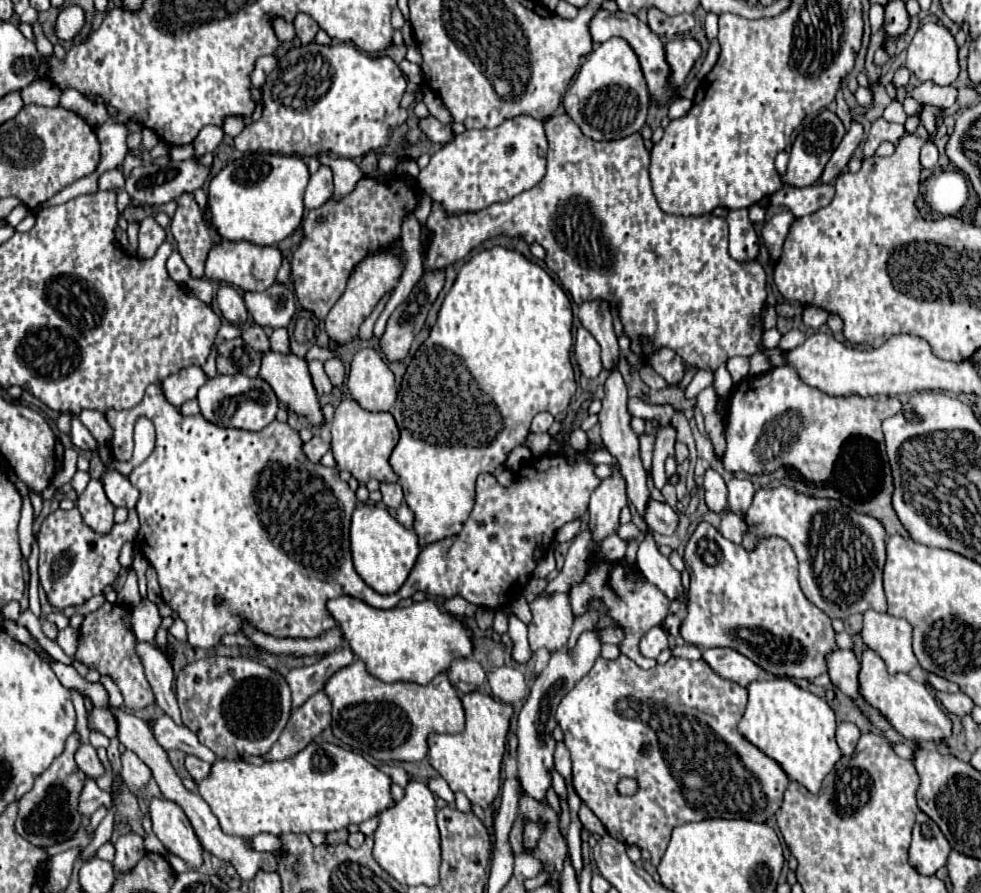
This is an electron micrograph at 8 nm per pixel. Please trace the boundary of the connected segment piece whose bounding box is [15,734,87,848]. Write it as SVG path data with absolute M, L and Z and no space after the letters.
M71 734L65 752L59 758L55 758L55 762L35 780L35 786L19 800L19 818L15 822L15 832L39 848L63 842L79 828L81 814L77 812L77 798L87 776L75 766L73 754L77 746L79 736Z

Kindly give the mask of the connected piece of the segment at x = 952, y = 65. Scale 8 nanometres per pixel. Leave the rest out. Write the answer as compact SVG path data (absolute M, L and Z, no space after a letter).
M923 24L919 32L913 36L909 48L907 48L907 62L905 66L909 72L921 80L921 82L935 82L937 86L949 86L957 74L959 74L959 64L957 64L957 44L951 32L943 24Z

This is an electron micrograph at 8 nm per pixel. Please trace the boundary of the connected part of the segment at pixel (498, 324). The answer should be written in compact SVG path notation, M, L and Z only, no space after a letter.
M495 246L491 250L483 250L479 254L475 254L469 262L465 262L465 266L459 270L457 280L453 284L453 288L449 290L449 294L445 296L441 310L439 310L439 318L435 322L435 326L431 328L429 338L421 344L419 352L415 354L415 358L411 360L411 364L407 366L407 372L403 376L395 406L391 410L391 414L395 416L395 422L401 430L401 440L397 442L395 450L391 452L391 468L393 472L399 476L399 484L403 486L403 494L405 494L405 502L409 504L409 508L415 512L415 532L419 536L419 544L427 546L431 542L443 540L443 538L451 538L455 534L461 532L465 520L471 514L473 508L473 500L475 500L475 478L481 472L495 472L495 468L503 466L503 462L507 460L509 452L515 446L525 444L527 434L529 434L529 426L531 420L539 414L539 412L551 412L553 416L561 414L567 410L571 396L577 390L575 384L575 374L573 374L573 366L571 366L571 346L573 346L573 338L571 338L571 322L573 322L573 314L571 314L571 302L565 296L565 292L551 280L551 276L537 264L529 262L523 254L519 252L511 252L505 250L501 246Z

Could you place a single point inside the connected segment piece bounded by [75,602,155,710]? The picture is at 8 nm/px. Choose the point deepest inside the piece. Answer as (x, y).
(108, 642)

